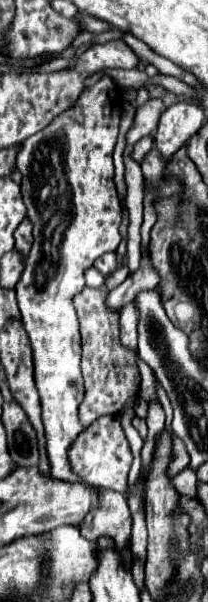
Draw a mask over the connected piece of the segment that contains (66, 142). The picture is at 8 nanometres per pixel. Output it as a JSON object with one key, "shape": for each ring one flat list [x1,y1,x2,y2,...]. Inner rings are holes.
{"shape":[[103,77,95,85,84,89,71,109,57,115,43,131,23,143,17,155,17,169,23,175,21,193,27,205,27,217,33,223,33,249,25,259,23,275,17,283,17,301,23,315,23,327,29,335,35,363,35,383,41,395,43,425,47,435,47,455,51,461,51,477,59,481,83,483,69,465,69,447,85,429,79,421,79,403,83,401,81,377,81,335,79,321,73,307,73,297,85,287,83,273,103,253,115,251,121,243,121,205,113,183,113,149,119,135,121,93,111,77]]}

